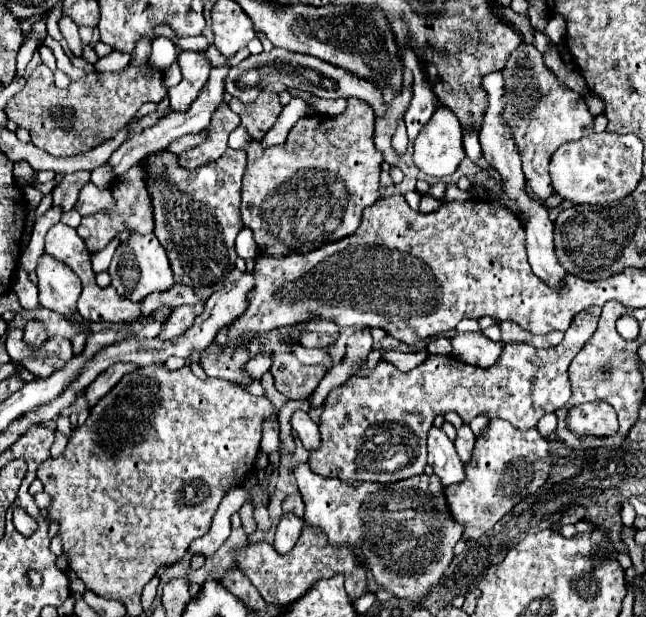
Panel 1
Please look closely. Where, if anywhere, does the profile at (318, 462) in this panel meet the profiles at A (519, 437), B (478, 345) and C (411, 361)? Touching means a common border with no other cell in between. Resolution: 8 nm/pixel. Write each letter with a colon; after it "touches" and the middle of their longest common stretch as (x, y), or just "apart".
A: touches (511, 424)
B: touches (477, 365)
C: touches (400, 369)

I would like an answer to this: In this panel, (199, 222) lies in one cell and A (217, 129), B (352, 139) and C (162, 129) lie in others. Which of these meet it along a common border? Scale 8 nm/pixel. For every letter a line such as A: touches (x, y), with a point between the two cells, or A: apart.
A: touches (200, 165)
B: touches (241, 181)
C: touches (152, 154)

